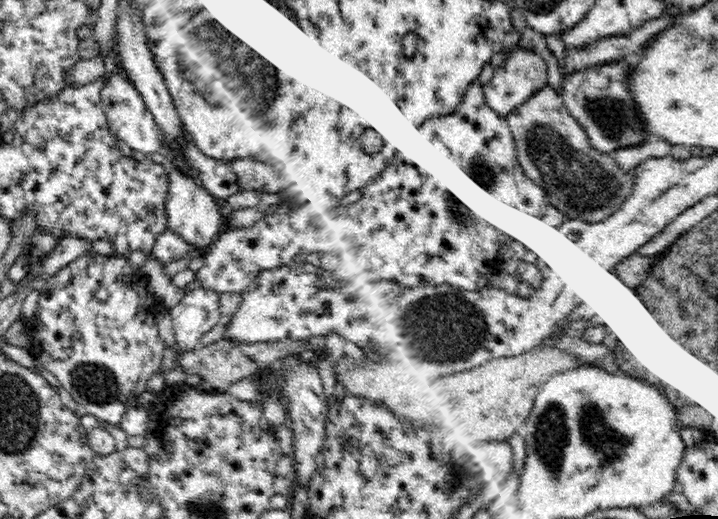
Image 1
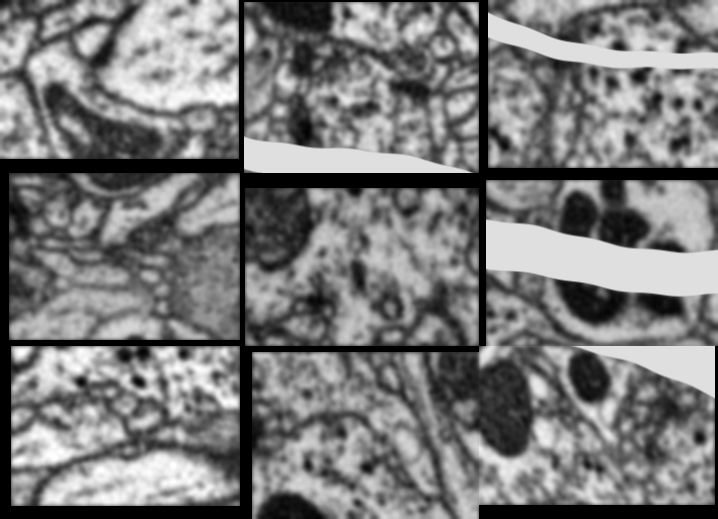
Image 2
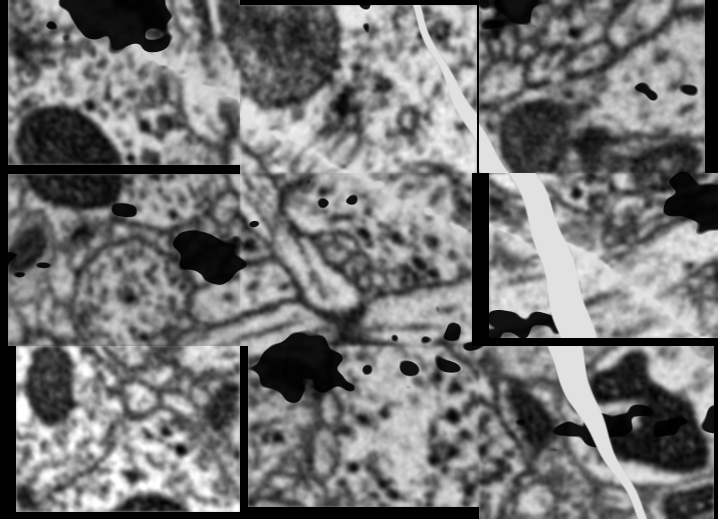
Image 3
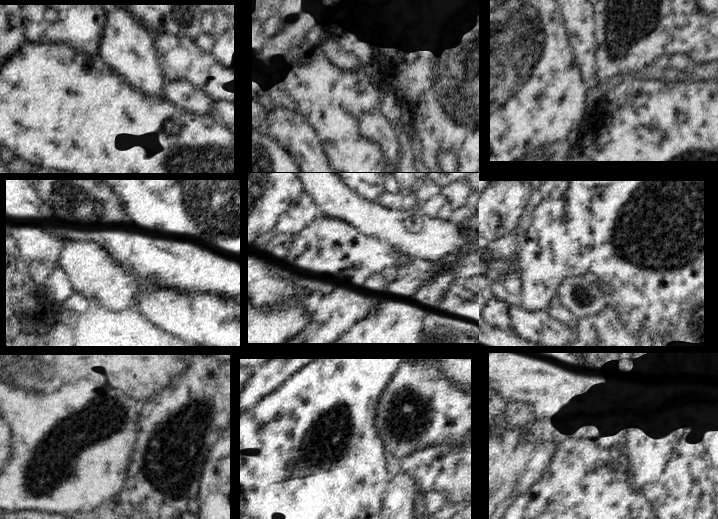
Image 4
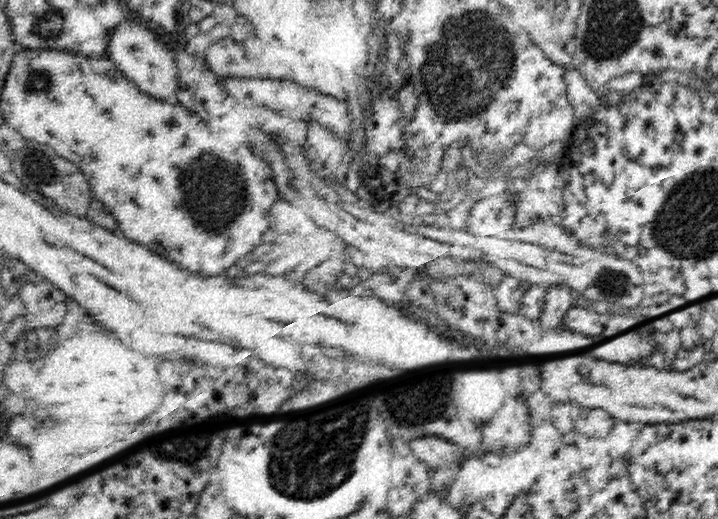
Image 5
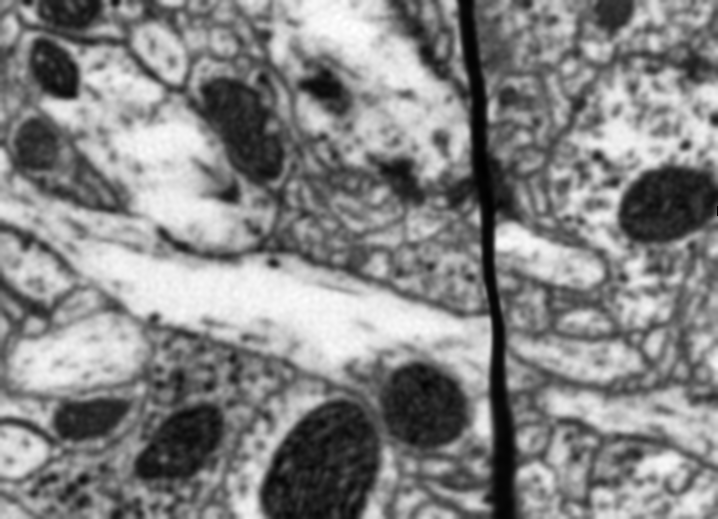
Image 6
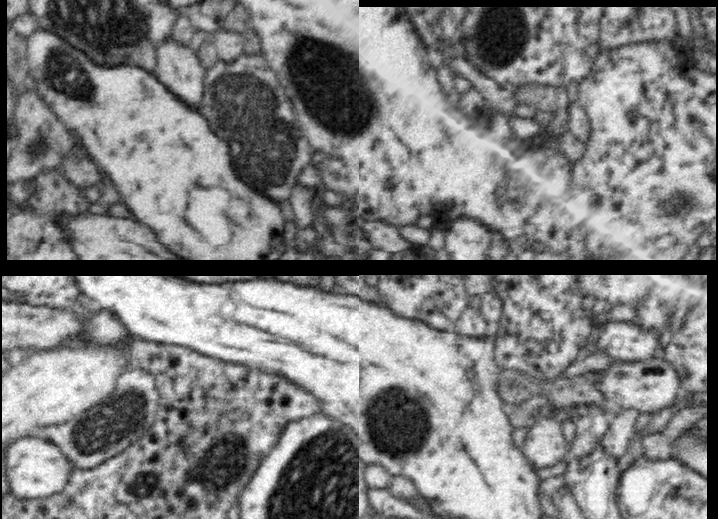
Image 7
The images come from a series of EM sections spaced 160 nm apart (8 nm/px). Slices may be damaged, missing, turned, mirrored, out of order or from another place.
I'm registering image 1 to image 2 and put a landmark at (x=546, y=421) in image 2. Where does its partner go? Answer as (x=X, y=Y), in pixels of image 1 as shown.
(x=59, y=427)

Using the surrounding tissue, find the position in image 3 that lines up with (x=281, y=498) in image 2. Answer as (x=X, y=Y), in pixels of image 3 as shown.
(x=55, y=122)

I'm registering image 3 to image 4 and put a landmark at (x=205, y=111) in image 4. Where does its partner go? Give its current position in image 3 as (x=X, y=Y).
(x=546, y=74)

